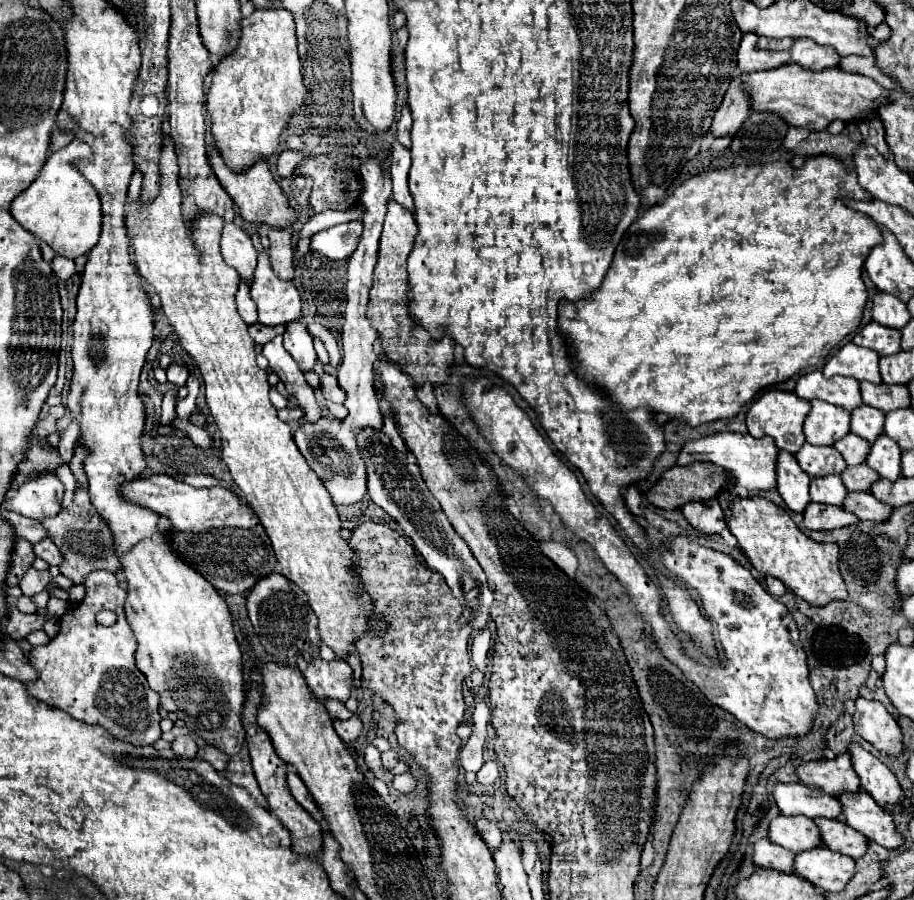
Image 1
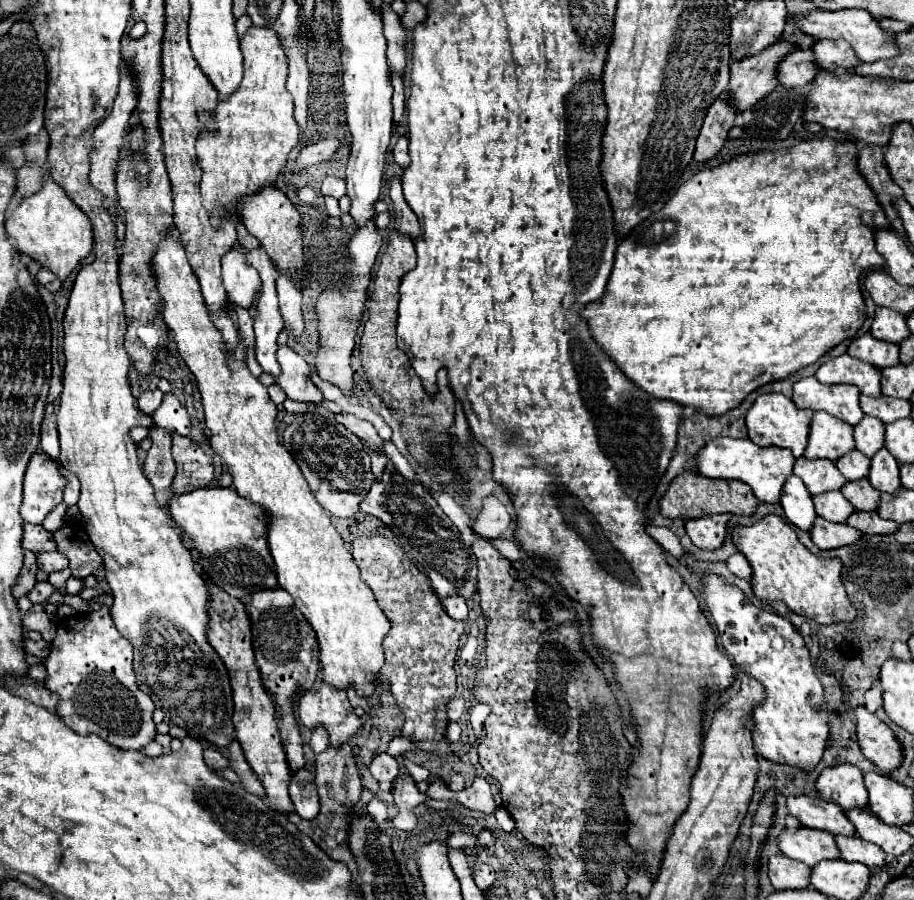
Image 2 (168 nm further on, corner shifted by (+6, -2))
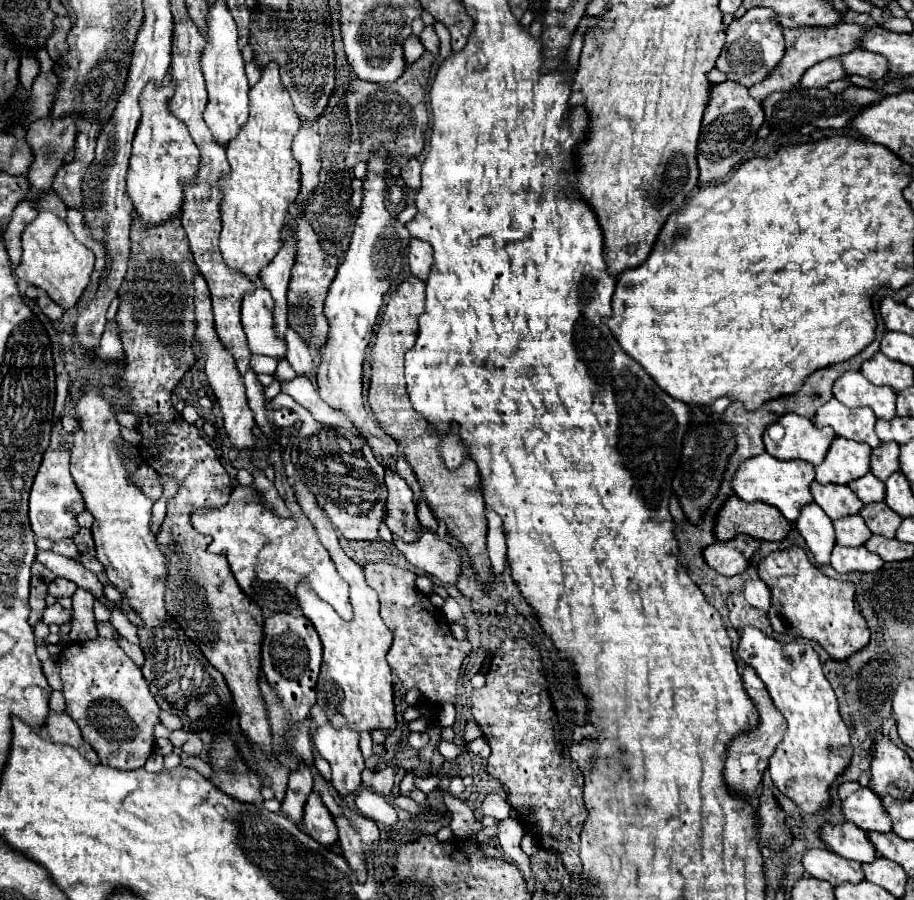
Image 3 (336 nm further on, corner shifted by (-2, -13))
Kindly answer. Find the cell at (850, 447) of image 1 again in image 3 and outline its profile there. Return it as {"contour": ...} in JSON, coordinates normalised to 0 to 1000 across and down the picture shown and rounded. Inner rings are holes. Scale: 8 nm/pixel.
{"contour":[[[949,526],[942,532],[935,532],[933,537],[929,537],[929,541],[946,561],[962,559],[968,554],[968,539],[962,532],[957,532],[953,526]]]}

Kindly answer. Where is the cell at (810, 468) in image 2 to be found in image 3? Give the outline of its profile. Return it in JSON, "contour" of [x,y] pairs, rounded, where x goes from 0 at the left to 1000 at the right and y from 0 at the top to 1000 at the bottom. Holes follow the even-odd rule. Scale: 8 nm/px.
{"contour":[[[889,537],[887,541],[887,550],[892,554],[892,559],[914,579],[927,572],[938,572],[944,563],[942,554],[938,554],[938,550],[925,539],[898,539],[898,537]]]}

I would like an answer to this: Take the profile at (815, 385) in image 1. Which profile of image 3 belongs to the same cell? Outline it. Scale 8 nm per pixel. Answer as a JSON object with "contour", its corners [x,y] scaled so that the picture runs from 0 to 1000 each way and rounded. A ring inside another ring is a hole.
{"contour":[[[909,443],[907,448],[903,448],[903,452],[898,452],[898,457],[894,457],[889,468],[894,474],[905,474],[905,472],[911,474],[916,486],[949,492],[951,497],[964,494],[962,486],[955,479],[960,463],[955,461],[955,457],[946,452],[929,454],[920,450],[916,443]]]}

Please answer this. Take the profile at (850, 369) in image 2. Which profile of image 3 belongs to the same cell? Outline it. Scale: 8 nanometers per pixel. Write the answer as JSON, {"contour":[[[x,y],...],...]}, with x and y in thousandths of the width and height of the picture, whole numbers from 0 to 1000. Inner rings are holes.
{"contour":[[[927,412],[911,428],[911,439],[922,450],[935,452],[953,452],[960,466],[977,466],[979,463],[979,443],[981,437],[973,430],[960,430],[951,426],[940,412]]]}

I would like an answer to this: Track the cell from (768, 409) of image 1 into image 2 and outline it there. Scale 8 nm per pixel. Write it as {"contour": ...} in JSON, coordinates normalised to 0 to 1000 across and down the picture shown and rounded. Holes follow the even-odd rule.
{"contour":[[[841,436],[841,438],[833,438],[826,449],[819,453],[817,458],[817,478],[819,478],[819,487],[828,493],[828,496],[854,496],[854,498],[863,498],[868,502],[868,507],[876,507],[881,496],[883,496],[883,482],[885,482],[885,471],[889,464],[889,456],[876,456],[868,449],[865,442],[850,438],[850,436]]]}

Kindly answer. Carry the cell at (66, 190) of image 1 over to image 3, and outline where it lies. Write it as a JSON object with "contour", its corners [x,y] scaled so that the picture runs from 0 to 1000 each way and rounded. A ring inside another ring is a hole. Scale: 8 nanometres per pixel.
{"contour":[[[45,234],[32,252],[27,252],[25,263],[25,290],[16,299],[16,306],[25,312],[30,312],[36,319],[47,321],[58,337],[62,337],[67,343],[78,343],[84,339],[89,326],[97,317],[100,303],[102,303],[102,281],[82,266],[78,254],[69,243],[65,243],[56,234]]]}

